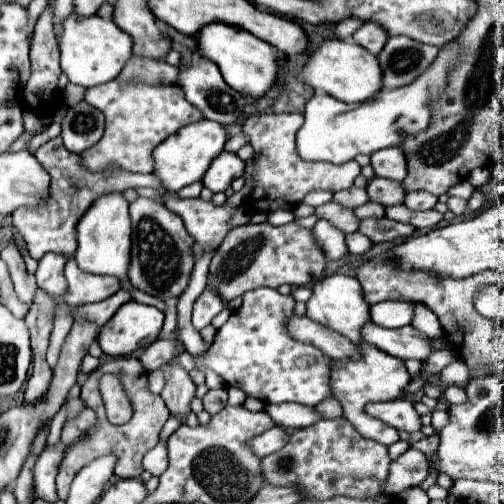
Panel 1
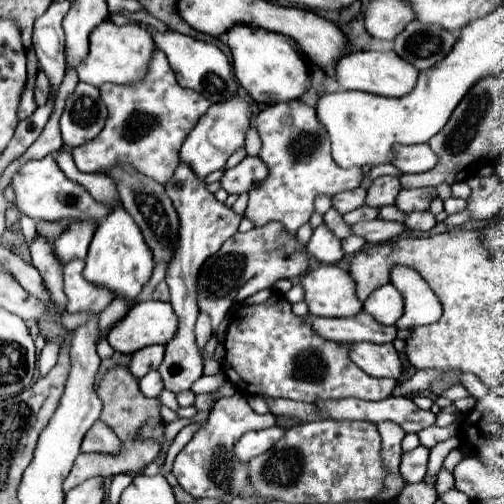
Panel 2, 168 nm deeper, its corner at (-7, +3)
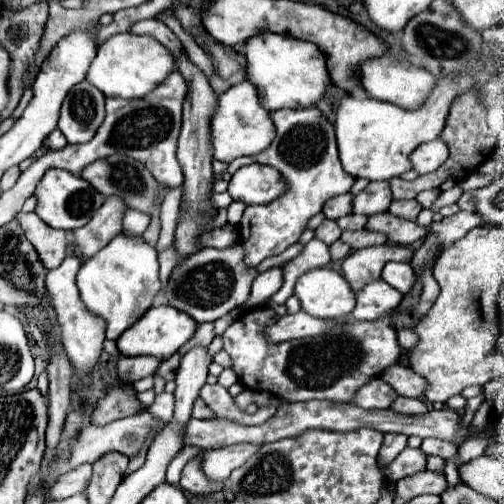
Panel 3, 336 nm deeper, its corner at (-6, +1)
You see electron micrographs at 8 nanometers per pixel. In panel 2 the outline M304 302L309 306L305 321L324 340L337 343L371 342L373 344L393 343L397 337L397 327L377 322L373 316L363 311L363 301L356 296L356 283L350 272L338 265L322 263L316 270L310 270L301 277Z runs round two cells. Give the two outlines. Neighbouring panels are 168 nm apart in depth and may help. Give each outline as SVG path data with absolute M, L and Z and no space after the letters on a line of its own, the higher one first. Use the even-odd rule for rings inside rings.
M322 263L316 270L310 270L301 277L304 302L309 306L309 314L324 318L350 318L363 311L363 301L356 296L356 283L350 272L338 265Z
M364 311L350 318L324 318L308 314L305 321L321 338L337 343L366 341L387 344L398 338L397 327L381 324Z

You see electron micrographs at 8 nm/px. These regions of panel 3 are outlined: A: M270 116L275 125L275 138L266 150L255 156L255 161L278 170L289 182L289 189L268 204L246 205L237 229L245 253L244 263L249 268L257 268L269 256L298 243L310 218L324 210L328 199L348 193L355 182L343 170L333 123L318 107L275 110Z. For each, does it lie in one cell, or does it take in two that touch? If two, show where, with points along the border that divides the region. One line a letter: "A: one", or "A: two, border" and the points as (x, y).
A: one

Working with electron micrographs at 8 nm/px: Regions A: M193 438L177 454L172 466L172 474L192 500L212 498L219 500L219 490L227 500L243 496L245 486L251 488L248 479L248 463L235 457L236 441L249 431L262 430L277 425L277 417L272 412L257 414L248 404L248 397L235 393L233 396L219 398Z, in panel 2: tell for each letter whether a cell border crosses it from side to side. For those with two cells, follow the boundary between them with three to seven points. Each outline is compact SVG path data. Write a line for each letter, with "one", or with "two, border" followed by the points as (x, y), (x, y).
A: one

